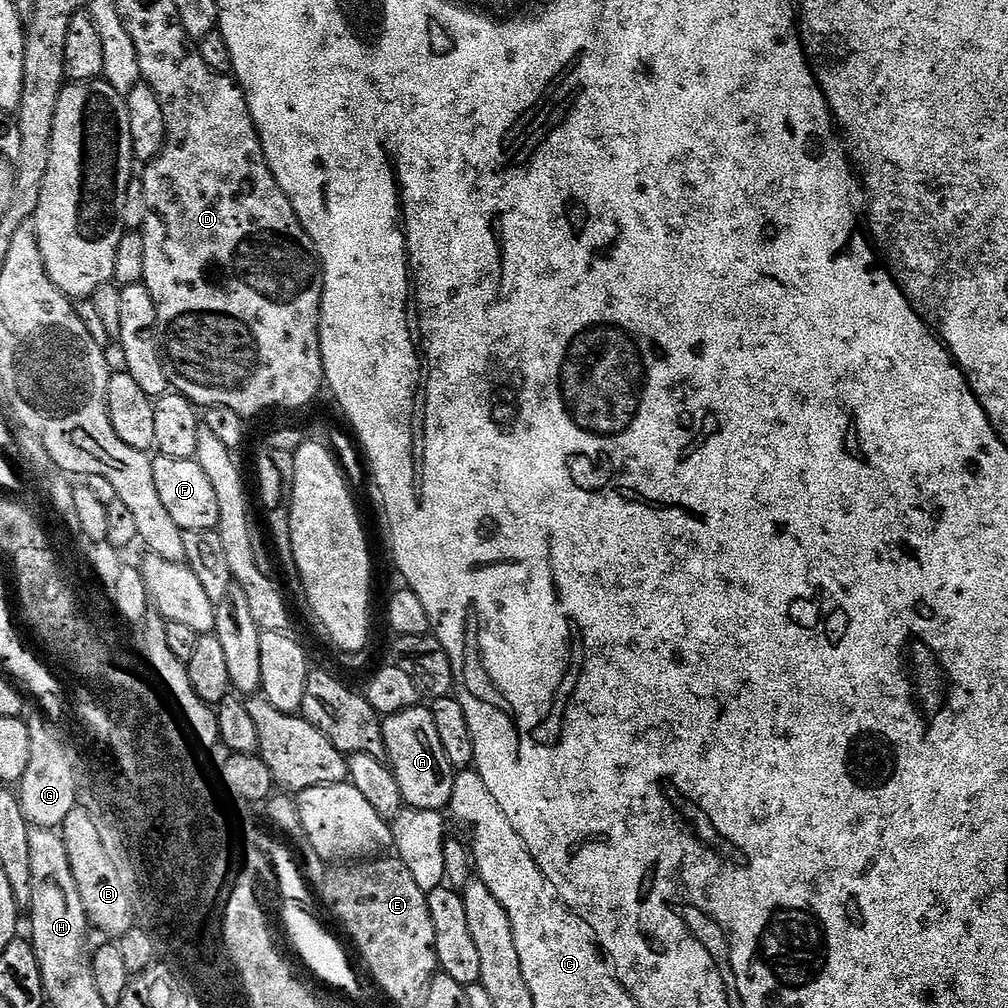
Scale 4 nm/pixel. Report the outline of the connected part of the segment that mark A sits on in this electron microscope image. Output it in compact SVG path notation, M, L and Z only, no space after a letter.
M431 707L407 708L383 721L386 760L396 775L404 803L409 808L444 810L452 803L457 769L446 758Z

